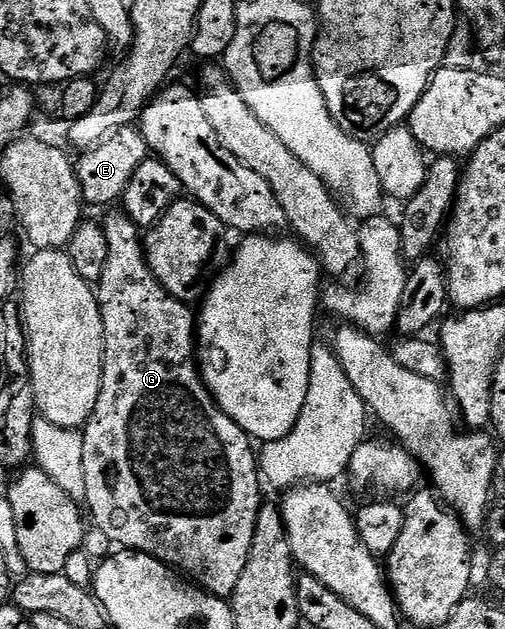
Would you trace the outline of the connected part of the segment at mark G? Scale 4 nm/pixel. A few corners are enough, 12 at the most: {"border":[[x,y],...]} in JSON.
{"border":[[115,210],[93,527],[213,596],[264,503],[195,313]]}

